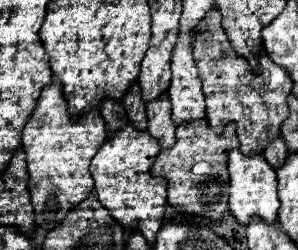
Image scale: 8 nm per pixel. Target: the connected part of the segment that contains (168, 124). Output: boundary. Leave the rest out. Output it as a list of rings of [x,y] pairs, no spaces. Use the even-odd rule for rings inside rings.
[[[164,94],[160,100],[146,104],[148,114],[148,134],[154,136],[160,144],[160,150],[174,146],[174,124],[170,118],[170,100]]]

